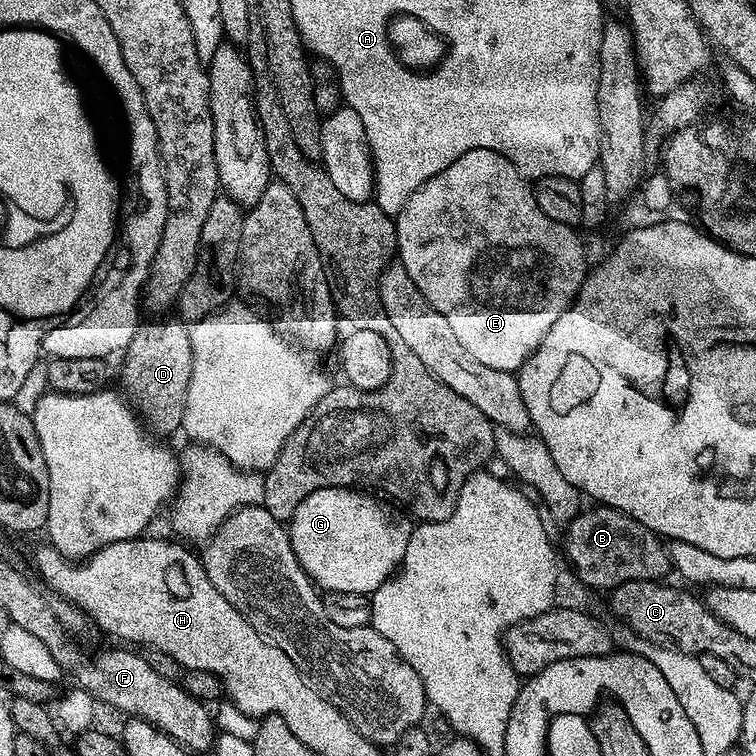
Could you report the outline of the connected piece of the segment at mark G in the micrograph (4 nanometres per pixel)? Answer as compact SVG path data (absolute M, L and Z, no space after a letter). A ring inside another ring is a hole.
M327 488L310 494L296 507L288 536L298 562L317 589L328 594L371 594L403 564L413 527L403 511L375 495L355 488Z

